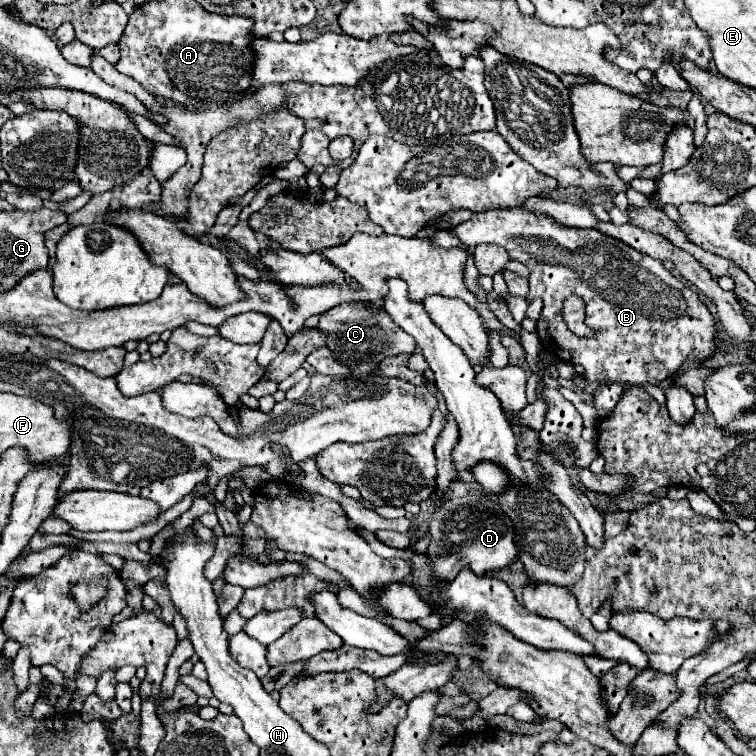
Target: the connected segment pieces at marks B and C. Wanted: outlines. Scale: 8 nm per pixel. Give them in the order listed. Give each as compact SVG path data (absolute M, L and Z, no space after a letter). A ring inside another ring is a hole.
M501 208L483 214L473 214L469 220L461 222L451 230L463 244L499 244L507 250L511 260L523 262L529 268L529 300L543 298L545 306L541 312L541 322L537 322L537 336L543 350L547 350L557 360L569 364L581 364L585 368L585 378L589 382L623 382L629 386L641 386L645 382L661 386L689 360L709 360L717 352L733 352L735 346L719 338L717 346L717 324L709 308L699 300L697 292L677 280L663 262L649 258L631 246L615 240L595 228L571 228L563 226L547 214L529 212L523 208ZM569 294L577 294L587 302L585 324L595 332L593 336L575 336L561 316L563 300Z
M347 302L329 308L319 316L319 324L315 326L321 334L327 336L327 348L341 360L345 366L355 366L361 362L379 364L383 356L399 356L399 354L415 354L413 336L401 332L401 328L391 320L391 316L377 304L363 302Z

